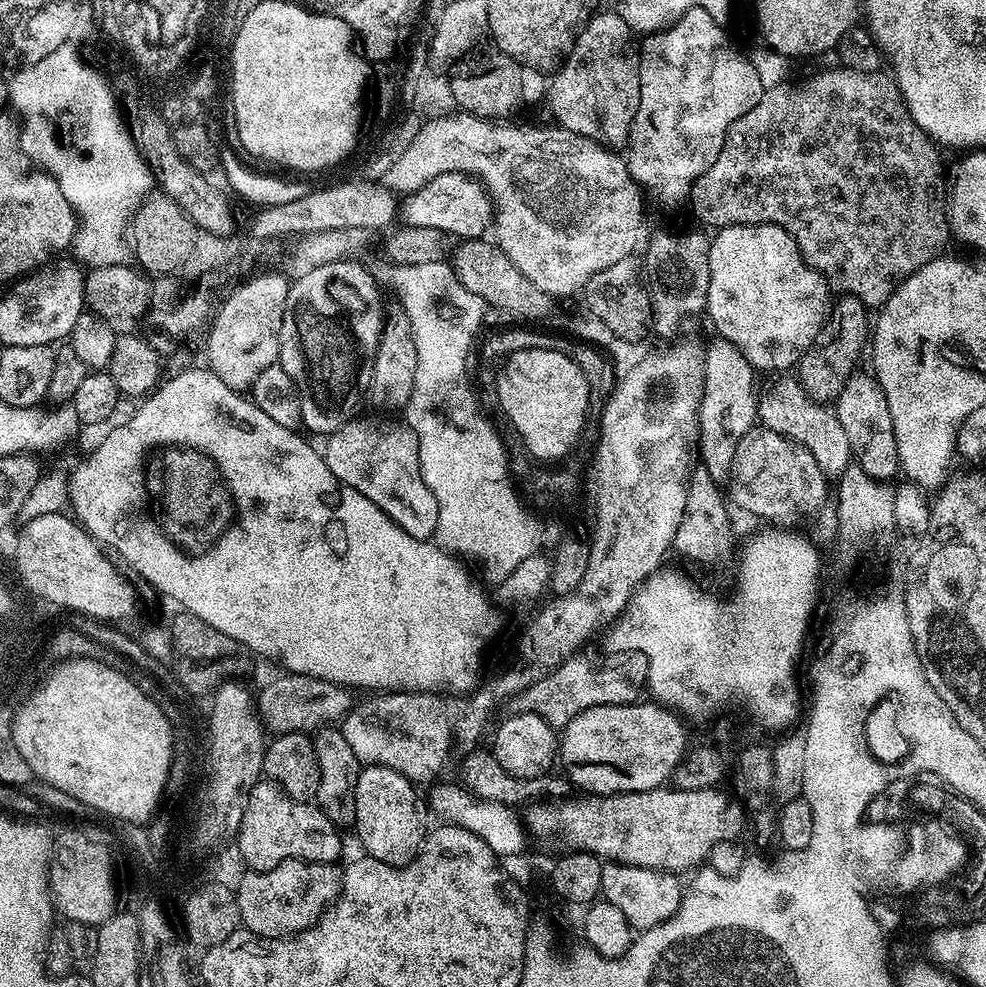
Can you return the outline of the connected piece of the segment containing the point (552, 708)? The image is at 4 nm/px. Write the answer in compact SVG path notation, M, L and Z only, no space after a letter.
M577 654L569 660L563 660L559 666L541 680L526 686L517 696L509 696L502 708L509 716L517 716L523 712L538 714L542 722L554 729L563 730L570 718L582 714L590 706L603 704L631 704L637 699L636 688L616 668L603 668L595 664L585 654Z

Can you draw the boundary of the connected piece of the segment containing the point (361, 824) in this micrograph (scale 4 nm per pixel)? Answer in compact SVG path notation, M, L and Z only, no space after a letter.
M380 764L361 767L354 794L354 802L356 803L354 829L356 828L357 834L360 835L363 851L367 855L373 856L378 862L386 862L395 868L404 868L411 860L415 860L420 855L421 848L425 847L424 816L420 813L420 796L416 790L418 790L417 785L398 770Z

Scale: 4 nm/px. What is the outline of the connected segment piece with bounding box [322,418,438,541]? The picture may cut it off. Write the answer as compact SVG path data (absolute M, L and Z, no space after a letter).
M353 418L327 437L322 447L326 466L346 486L358 490L406 534L431 541L438 526L438 502L420 473L418 438L407 423Z

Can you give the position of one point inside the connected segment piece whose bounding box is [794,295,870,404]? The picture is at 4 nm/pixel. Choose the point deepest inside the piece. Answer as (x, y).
(825, 365)

